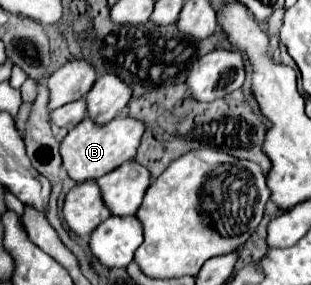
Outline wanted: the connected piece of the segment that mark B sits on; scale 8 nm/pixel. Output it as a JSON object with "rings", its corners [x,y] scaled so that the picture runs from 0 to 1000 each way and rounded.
{"rings":[[[286,414],[254,428],[235,456],[215,463],[203,484],[190,533],[203,561],[203,589],[215,596],[222,625],[241,639],[280,639],[280,632],[312,632],[331,611],[370,596],[395,568],[428,561],[441,533],[441,505],[453,498],[466,442],[428,414],[370,414],[338,442],[299,435]]]}

